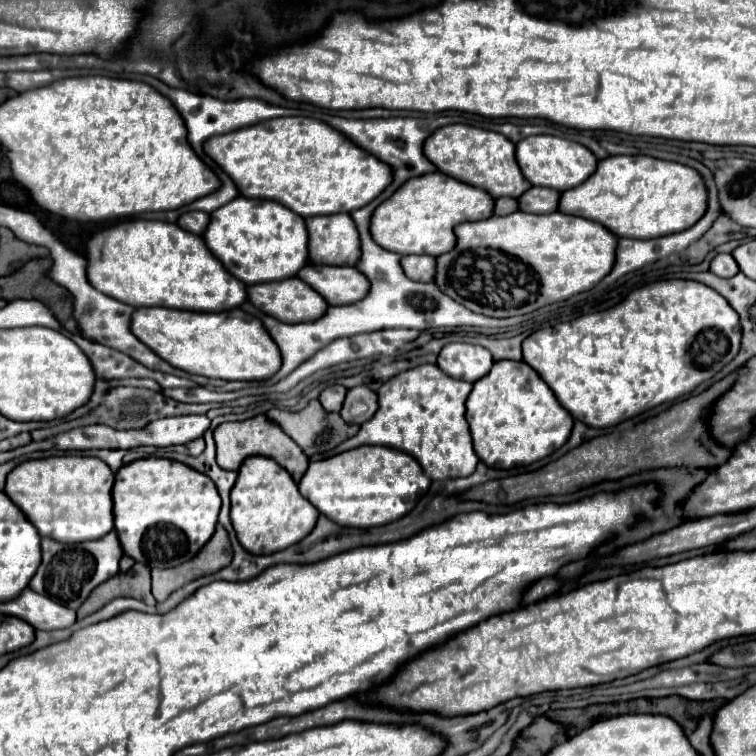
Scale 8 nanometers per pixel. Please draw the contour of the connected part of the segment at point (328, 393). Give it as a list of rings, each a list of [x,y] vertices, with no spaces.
[[[334,384],[334,386],[328,386],[328,388],[324,388],[318,400],[320,400],[320,404],[324,406],[324,410],[328,410],[328,412],[340,412],[346,392],[348,392],[348,390],[346,390],[344,386],[340,386],[340,384]]]

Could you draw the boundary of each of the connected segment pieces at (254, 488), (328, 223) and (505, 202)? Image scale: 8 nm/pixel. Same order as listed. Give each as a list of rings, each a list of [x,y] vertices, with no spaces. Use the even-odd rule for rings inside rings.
[[[264,456],[246,458],[232,488],[232,524],[240,544],[252,554],[272,554],[284,550],[312,532],[320,512],[298,492],[298,484],[288,470]]]
[[[350,214],[306,218],[308,258],[312,264],[354,266],[360,256],[360,238]]]
[[[496,198],[494,200],[494,214],[506,216],[506,214],[512,214],[516,210],[518,210],[518,202],[514,198]]]

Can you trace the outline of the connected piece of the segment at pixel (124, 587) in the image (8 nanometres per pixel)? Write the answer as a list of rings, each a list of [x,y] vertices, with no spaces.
[[[136,564],[128,572],[120,572],[120,574],[112,576],[108,582],[100,584],[90,594],[90,598],[80,606],[78,620],[96,612],[98,608],[102,608],[104,604],[108,604],[110,600],[114,600],[118,596],[130,596],[130,598],[138,598],[138,600],[146,598],[146,604],[156,604],[150,594],[150,568]]]

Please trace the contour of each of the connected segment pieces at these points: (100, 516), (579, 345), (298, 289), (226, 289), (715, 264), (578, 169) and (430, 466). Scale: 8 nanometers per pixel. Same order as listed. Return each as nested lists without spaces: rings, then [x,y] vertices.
[[[50,456],[18,464],[8,474],[6,494],[38,528],[40,536],[60,542],[84,542],[114,530],[112,486],[114,472],[100,458]]]
[[[658,280],[652,284],[646,284],[634,292],[630,292],[624,302],[602,310],[602,312],[592,312],[592,314],[584,314],[580,318],[574,318],[570,322],[560,323],[554,327],[538,330],[534,334],[530,334],[524,342],[522,342],[522,354],[524,354],[524,362],[530,364],[540,376],[542,380],[552,388],[552,392],[556,394],[558,402],[580,422],[594,426],[594,428],[604,428],[604,426],[614,426],[620,424],[626,418],[632,418],[648,408],[654,408],[658,404],[664,402],[672,402],[682,394],[692,392],[700,382],[710,380],[716,372],[720,372],[740,350],[740,322],[738,322],[738,314],[734,312],[734,308],[726,302],[726,298],[722,298],[716,290],[712,290],[710,286],[702,284],[702,282],[694,282],[694,280]]]
[[[300,278],[284,282],[264,282],[248,288],[248,302],[280,322],[304,322],[320,318],[328,304]]]
[[[125,219],[100,230],[86,242],[90,284],[110,298],[134,308],[166,306],[194,312],[222,312],[246,300],[246,286],[224,270],[204,240],[166,221]]]
[[[716,254],[710,262],[710,272],[718,274],[720,278],[730,278],[732,274],[738,274],[738,264],[732,258],[732,254]]]
[[[528,136],[522,138],[516,144],[516,162],[524,174],[524,178],[532,184],[532,186],[548,186],[554,190],[570,190],[574,186],[578,186],[580,182],[584,182],[586,178],[592,176],[592,172],[596,170],[596,156],[584,148],[578,142],[570,142],[558,136]]]
[[[422,364],[422,366],[416,366],[416,368],[404,370],[396,376],[392,376],[388,382],[384,382],[380,386],[380,390],[378,390],[378,406],[380,406],[378,412],[374,414],[372,420],[368,420],[360,426],[356,436],[344,440],[336,448],[336,452],[346,452],[346,450],[352,450],[352,448],[358,448],[358,446],[364,446],[364,444],[380,444],[380,446],[398,448],[402,452],[412,454],[432,480],[462,478],[466,474],[472,474],[472,470],[478,464],[478,456],[472,448],[468,422],[464,418],[464,412],[466,412],[464,402],[466,402],[470,390],[472,390],[472,384],[468,384],[464,380],[450,378],[436,364]]]

